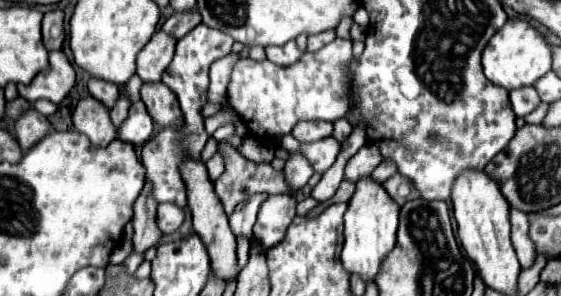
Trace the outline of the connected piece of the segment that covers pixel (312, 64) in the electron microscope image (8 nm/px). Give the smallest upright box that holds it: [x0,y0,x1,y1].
[227,40,353,138]

